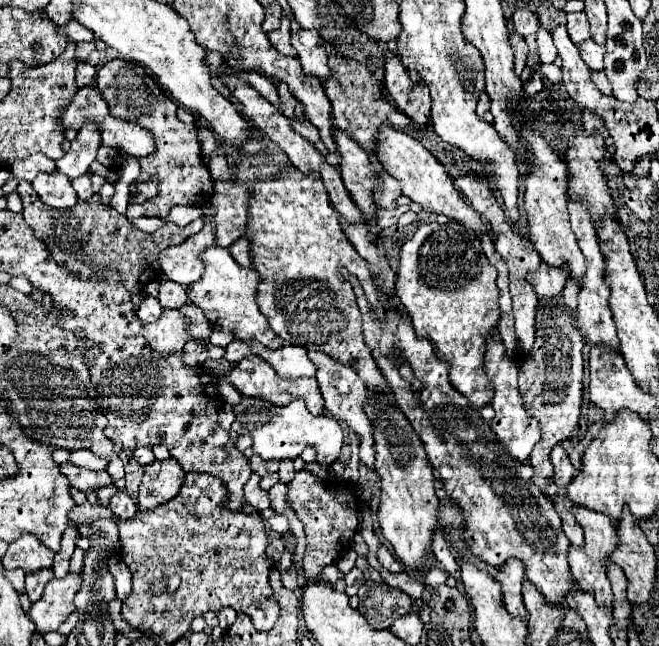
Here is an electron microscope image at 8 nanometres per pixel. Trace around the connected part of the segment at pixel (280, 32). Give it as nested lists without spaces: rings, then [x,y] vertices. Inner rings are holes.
[[[287,17],[281,19],[281,27],[279,27],[277,31],[267,33],[271,45],[273,45],[279,53],[283,53],[283,55],[295,55],[295,49],[293,49],[293,45],[289,43],[289,35],[291,35],[291,29],[289,29],[289,19],[287,19]]]

